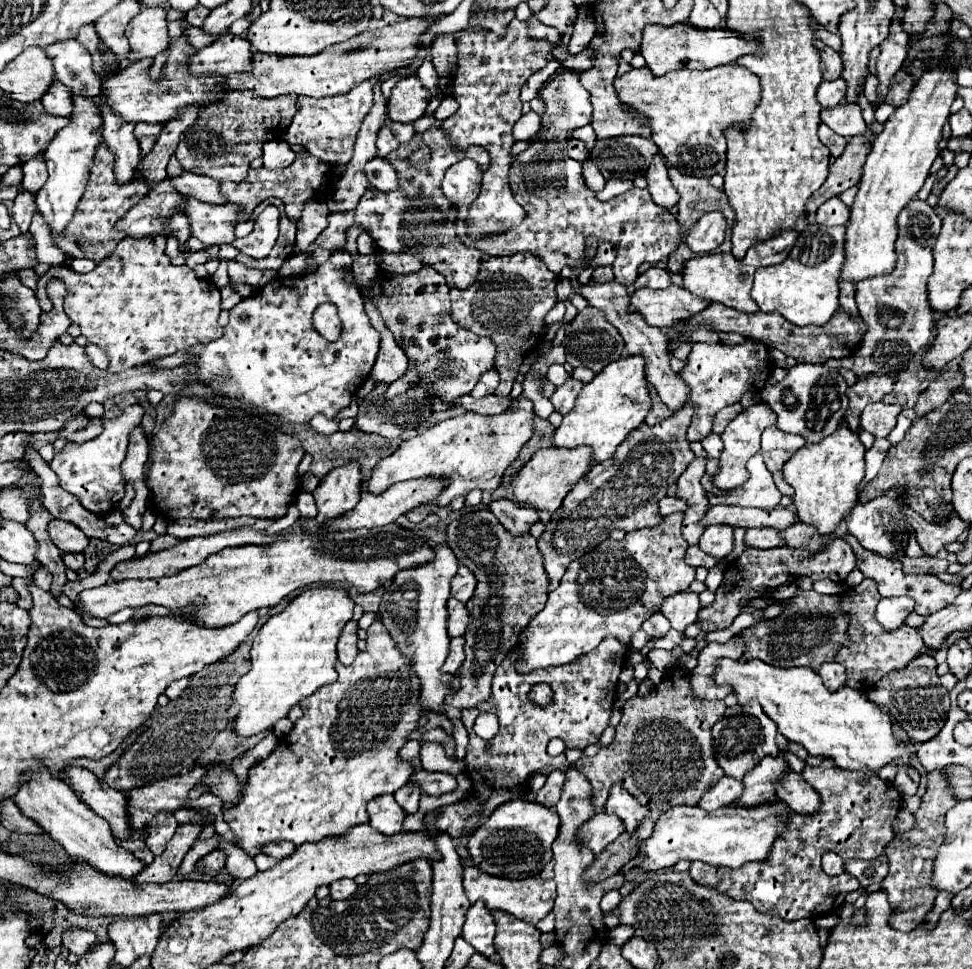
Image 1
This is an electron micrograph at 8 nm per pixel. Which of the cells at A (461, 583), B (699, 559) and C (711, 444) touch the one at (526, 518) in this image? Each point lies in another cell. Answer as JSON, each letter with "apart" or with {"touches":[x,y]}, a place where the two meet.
{"A":"apart","B":"apart","C":"apart"}

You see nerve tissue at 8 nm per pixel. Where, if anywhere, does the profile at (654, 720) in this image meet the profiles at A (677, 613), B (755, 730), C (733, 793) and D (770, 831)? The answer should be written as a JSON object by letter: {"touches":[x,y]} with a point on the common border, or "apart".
{"A":"apart","B":{"touches":[713,745]},"C":{"touches":[711,787]},"D":{"touches":[674,806]}}

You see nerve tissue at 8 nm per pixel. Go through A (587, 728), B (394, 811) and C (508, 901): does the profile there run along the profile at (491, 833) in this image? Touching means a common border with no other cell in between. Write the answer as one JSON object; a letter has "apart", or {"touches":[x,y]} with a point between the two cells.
{"A":{"touches":[500,804]},"B":"apart","C":{"touches":[502,876]}}

